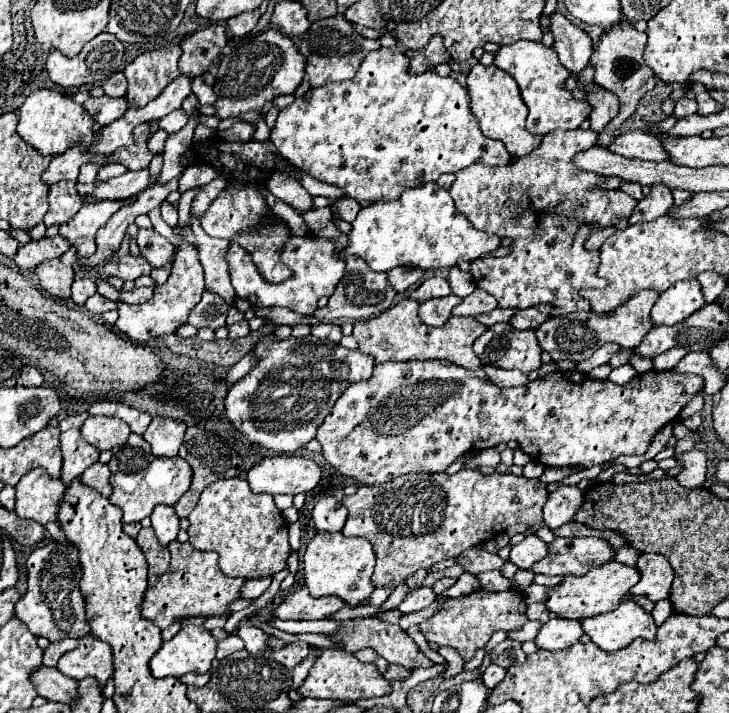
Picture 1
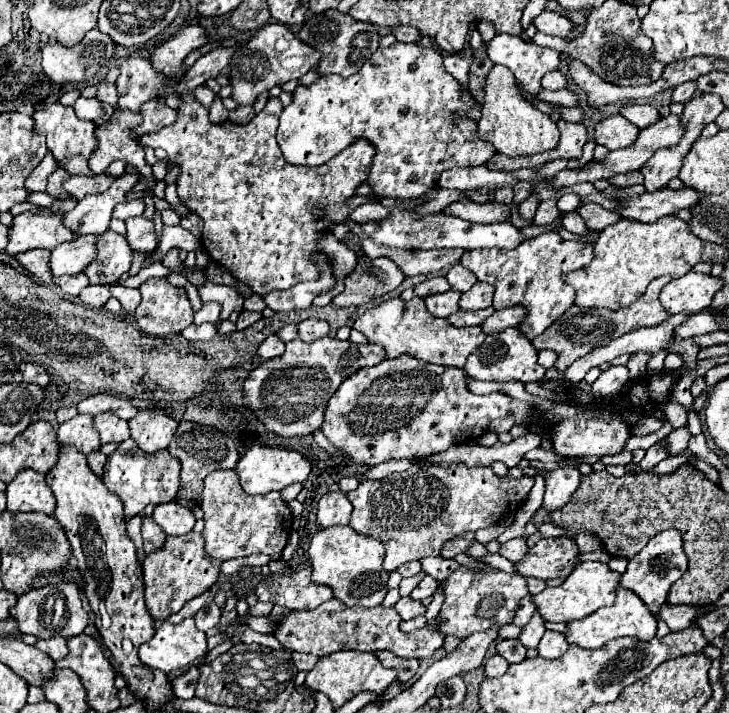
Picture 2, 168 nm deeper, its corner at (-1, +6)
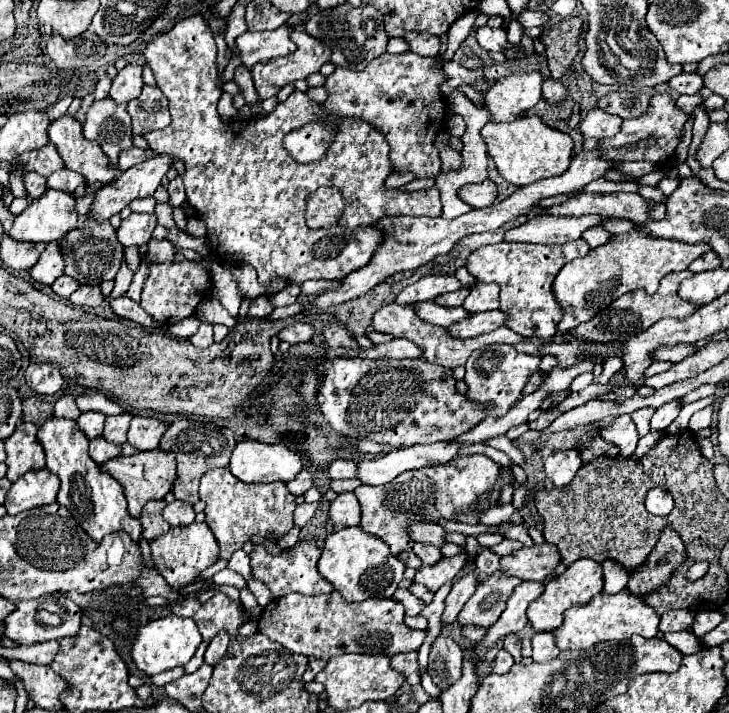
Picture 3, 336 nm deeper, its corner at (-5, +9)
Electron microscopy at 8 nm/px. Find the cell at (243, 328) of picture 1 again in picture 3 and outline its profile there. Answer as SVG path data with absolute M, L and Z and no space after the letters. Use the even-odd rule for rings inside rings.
M257 296L249 306L249 318L265 318L273 312L273 306L265 296Z

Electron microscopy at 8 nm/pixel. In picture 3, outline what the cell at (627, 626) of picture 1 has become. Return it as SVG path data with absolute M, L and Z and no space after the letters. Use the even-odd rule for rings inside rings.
M621 590L617 594L599 594L587 606L573 606L565 612L561 628L555 630L559 650L583 650L591 648L597 642L621 642L631 638L633 634L641 634L643 638L653 638L659 632L659 614L651 606L645 606L639 596L631 590Z

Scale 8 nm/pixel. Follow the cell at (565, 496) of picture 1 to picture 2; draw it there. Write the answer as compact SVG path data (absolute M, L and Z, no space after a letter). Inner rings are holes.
M557 467L545 473L545 501L543 507L547 511L559 509L569 501L579 485L581 473L575 467Z

